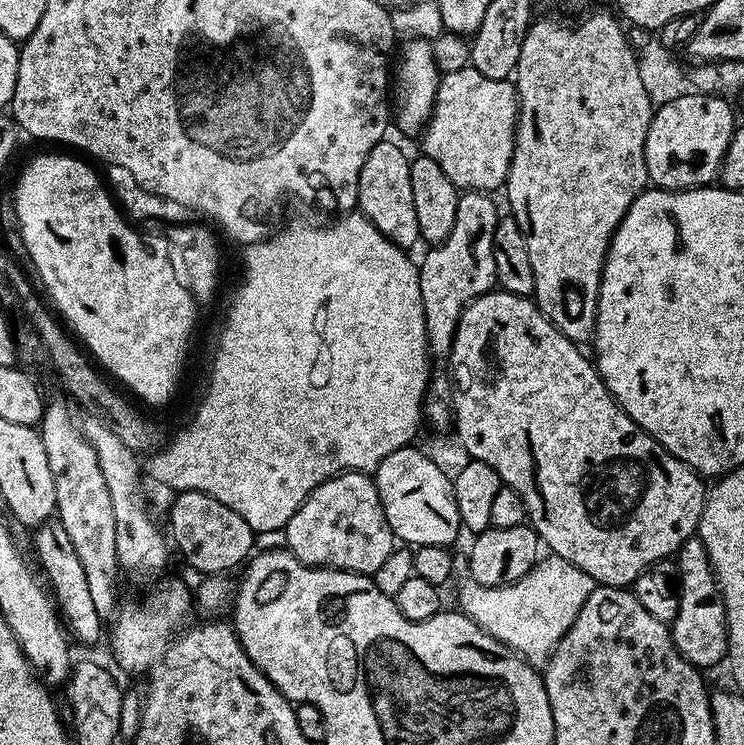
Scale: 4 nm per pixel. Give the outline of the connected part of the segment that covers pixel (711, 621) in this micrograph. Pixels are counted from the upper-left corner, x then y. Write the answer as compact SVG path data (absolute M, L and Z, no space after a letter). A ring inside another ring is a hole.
M698 538L685 542L674 557L676 573L680 576L680 605L678 614L670 622L674 646L694 665L707 670L723 661L728 655L728 623L726 606L716 586L712 563L706 554L706 546Z

